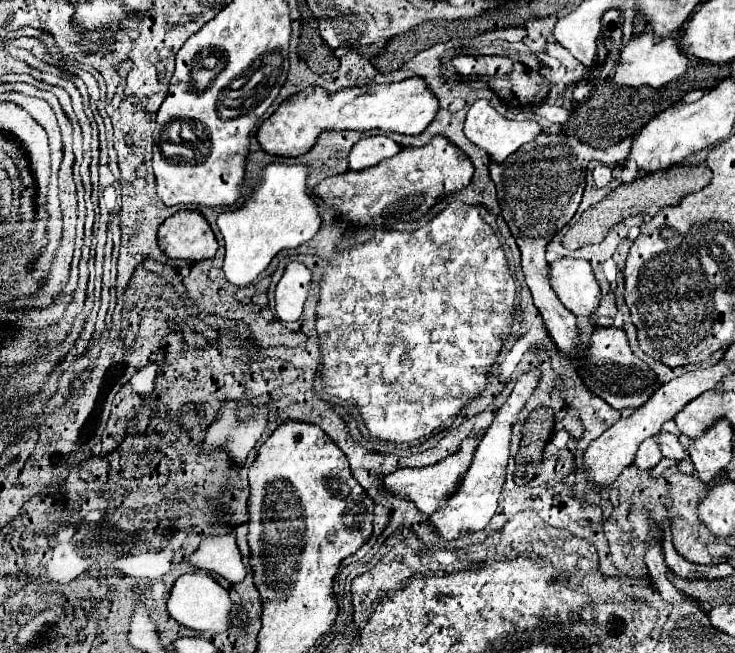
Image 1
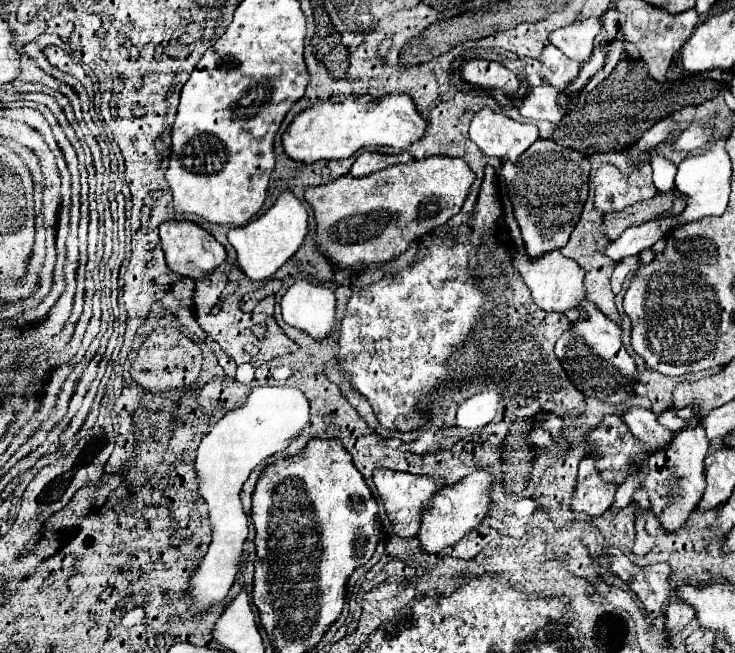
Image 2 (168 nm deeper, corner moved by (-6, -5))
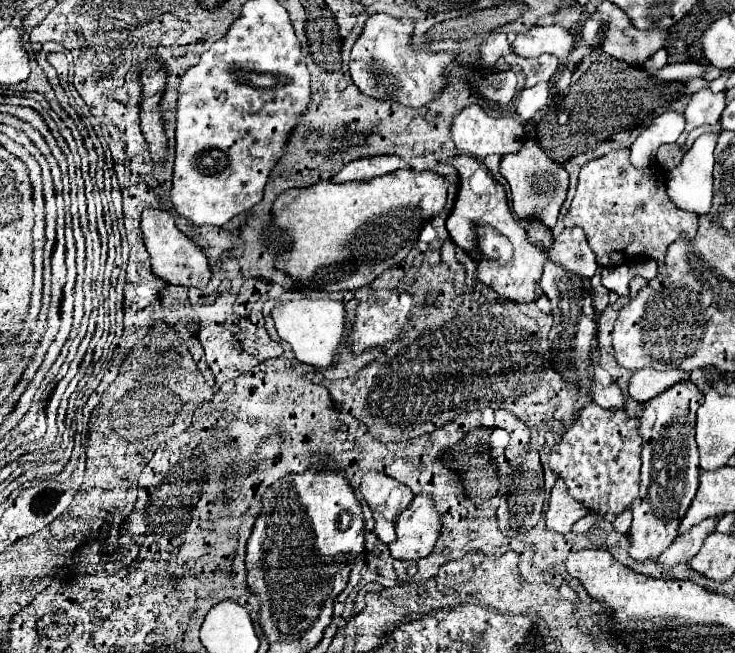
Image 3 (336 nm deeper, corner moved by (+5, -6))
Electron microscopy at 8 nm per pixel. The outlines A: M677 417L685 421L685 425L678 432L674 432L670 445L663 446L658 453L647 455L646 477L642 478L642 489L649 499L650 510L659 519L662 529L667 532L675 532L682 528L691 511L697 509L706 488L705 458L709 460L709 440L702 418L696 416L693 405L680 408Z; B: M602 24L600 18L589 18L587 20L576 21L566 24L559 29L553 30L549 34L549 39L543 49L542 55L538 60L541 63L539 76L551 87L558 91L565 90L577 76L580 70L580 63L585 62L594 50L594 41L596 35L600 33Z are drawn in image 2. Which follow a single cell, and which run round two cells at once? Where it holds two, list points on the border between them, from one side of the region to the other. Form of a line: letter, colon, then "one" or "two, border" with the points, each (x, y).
A: one
B: two, border (547, 42), (563, 53), (579, 63)

